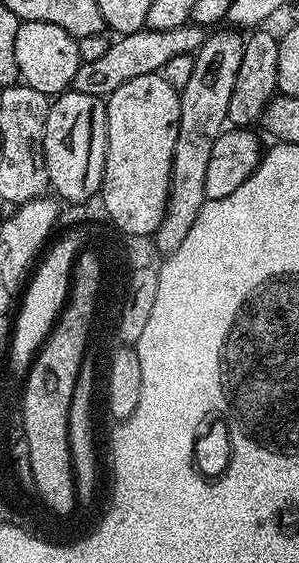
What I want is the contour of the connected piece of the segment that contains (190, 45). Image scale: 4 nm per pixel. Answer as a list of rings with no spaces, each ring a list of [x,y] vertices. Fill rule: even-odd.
[[[187,24],[167,30],[143,28],[131,34],[115,37],[110,43],[108,52],[104,52],[104,56],[79,65],[72,83],[73,89],[84,92],[88,96],[105,99],[112,92],[116,92],[120,84],[128,84],[128,80],[136,80],[136,76],[159,73],[164,68],[164,64],[168,64],[168,60],[172,60],[173,57],[194,54],[201,48],[207,35],[203,27]]]

